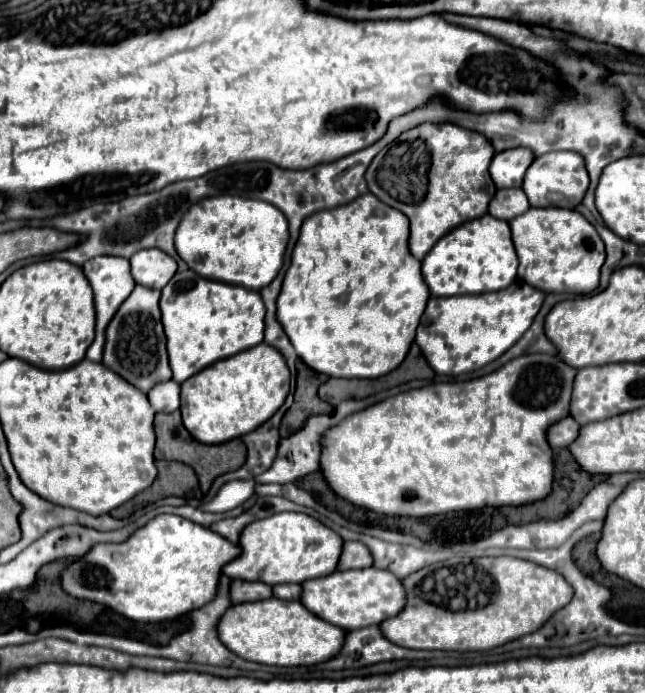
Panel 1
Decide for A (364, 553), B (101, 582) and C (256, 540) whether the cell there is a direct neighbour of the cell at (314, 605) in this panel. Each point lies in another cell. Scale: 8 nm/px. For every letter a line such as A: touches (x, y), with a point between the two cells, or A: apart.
A: touches (354, 568)
B: apart
C: touches (320, 576)

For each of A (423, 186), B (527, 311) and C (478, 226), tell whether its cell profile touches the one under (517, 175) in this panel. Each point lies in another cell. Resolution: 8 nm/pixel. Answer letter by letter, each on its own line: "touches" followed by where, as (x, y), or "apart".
A: touches (490, 174)
B: apart
C: apart

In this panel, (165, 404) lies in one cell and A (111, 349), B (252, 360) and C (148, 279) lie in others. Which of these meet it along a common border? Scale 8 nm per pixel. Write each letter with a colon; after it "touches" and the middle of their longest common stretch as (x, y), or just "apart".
A: touches (158, 383)
B: touches (180, 396)
C: apart

